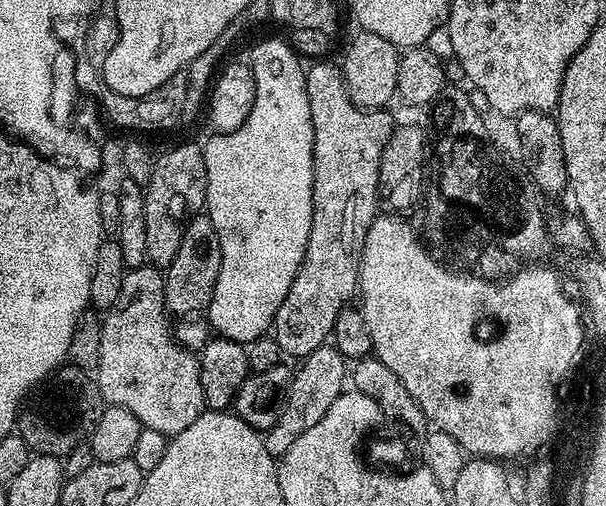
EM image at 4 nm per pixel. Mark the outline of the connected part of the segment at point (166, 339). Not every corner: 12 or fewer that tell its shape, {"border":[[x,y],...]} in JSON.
{"border":[[131,268],[100,325],[105,404],[171,437],[204,414],[163,274]]}

